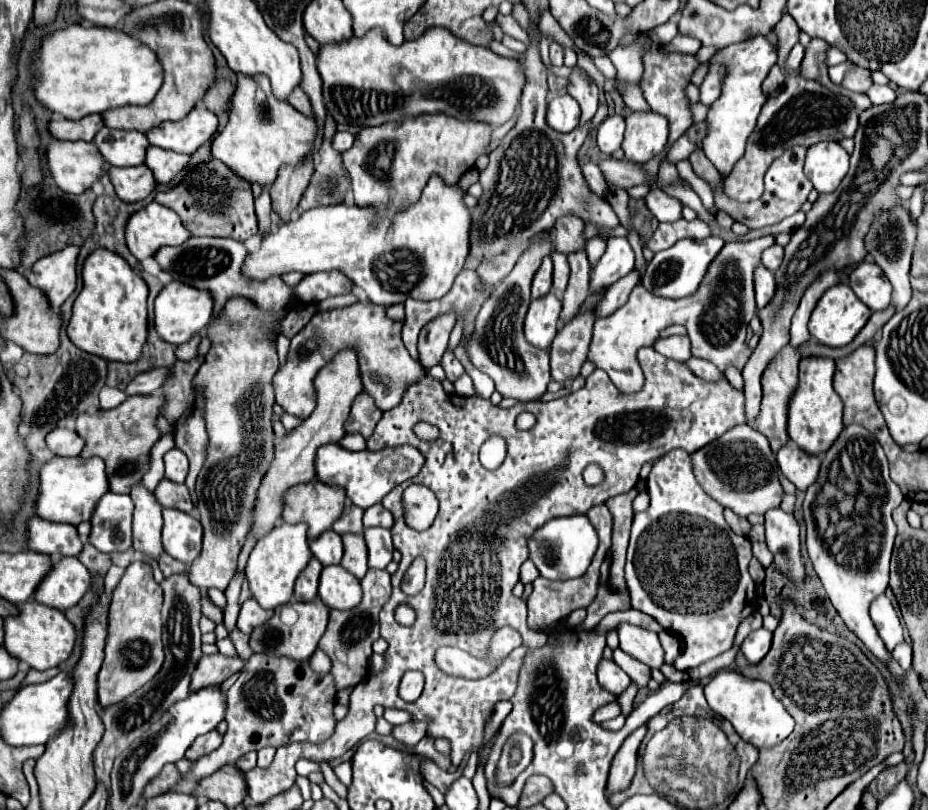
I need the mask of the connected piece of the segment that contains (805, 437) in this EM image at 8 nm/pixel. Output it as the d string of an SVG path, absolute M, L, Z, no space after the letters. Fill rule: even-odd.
M803 357L799 363L799 385L789 399L787 431L789 437L807 453L825 453L843 429L843 401L833 389L835 361L829 357Z

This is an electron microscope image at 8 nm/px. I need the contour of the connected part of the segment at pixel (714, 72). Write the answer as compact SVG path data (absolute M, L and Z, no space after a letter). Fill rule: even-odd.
M709 65L709 73L703 79L699 91L701 91L701 103L711 105L721 95L721 81L725 77L725 69L719 65Z

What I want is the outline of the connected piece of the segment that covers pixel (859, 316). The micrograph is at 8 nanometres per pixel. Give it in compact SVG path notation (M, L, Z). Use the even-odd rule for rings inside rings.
M839 283L839 285L833 285L831 289L827 289L823 293L823 297L819 299L819 303L813 309L811 319L809 319L809 333L821 345L845 347L847 343L851 343L855 339L855 335L863 329L863 325L867 323L869 317L871 317L871 309L857 299L857 295L853 293L853 289L849 285Z

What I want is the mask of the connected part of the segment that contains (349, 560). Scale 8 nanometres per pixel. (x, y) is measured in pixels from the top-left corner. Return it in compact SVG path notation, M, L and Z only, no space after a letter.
M345 533L343 537L343 559L341 565L351 571L357 579L361 579L367 573L367 551L365 551L365 537L359 533Z

